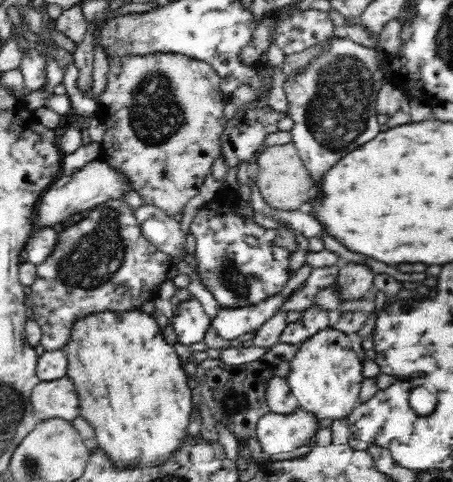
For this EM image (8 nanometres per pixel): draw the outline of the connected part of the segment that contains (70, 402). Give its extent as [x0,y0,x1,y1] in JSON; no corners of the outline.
[30,375,80,422]

